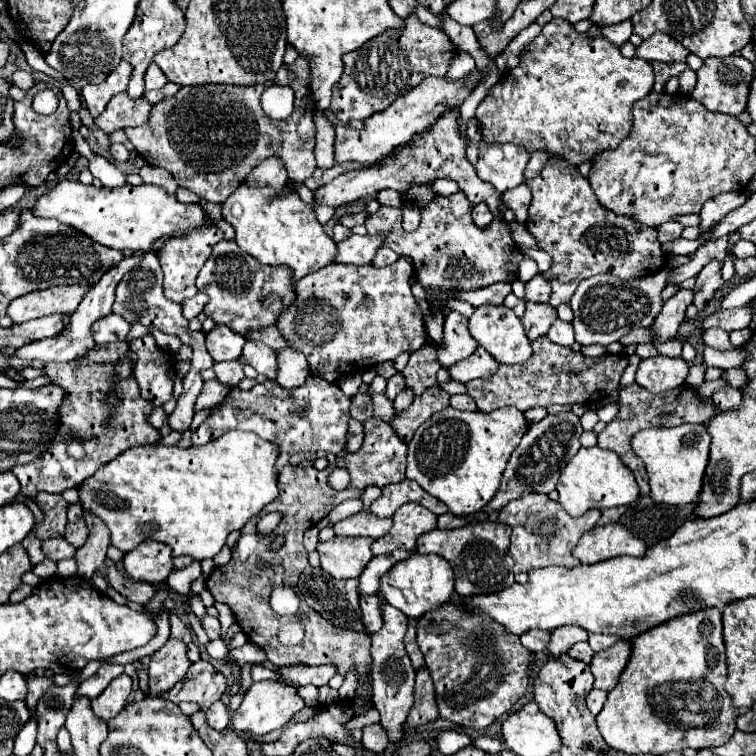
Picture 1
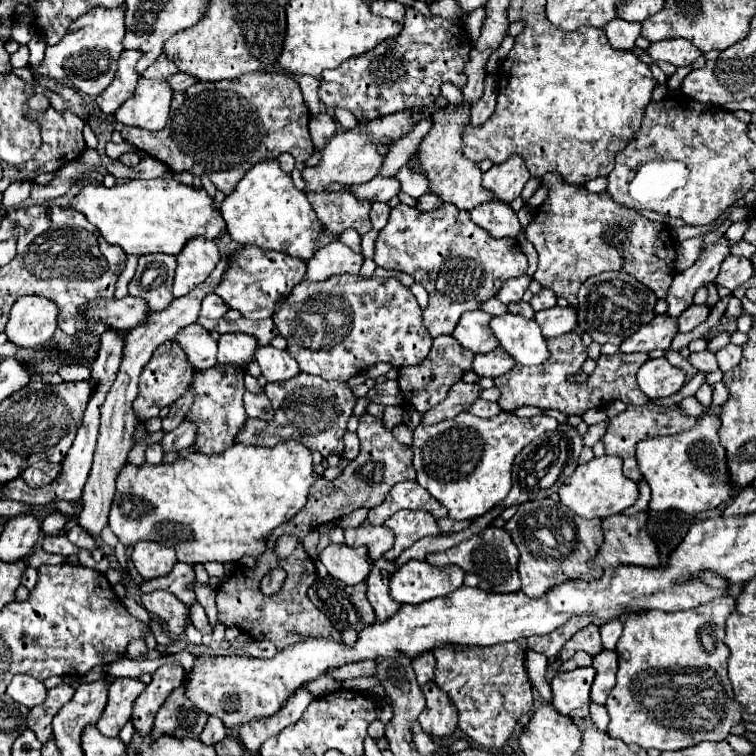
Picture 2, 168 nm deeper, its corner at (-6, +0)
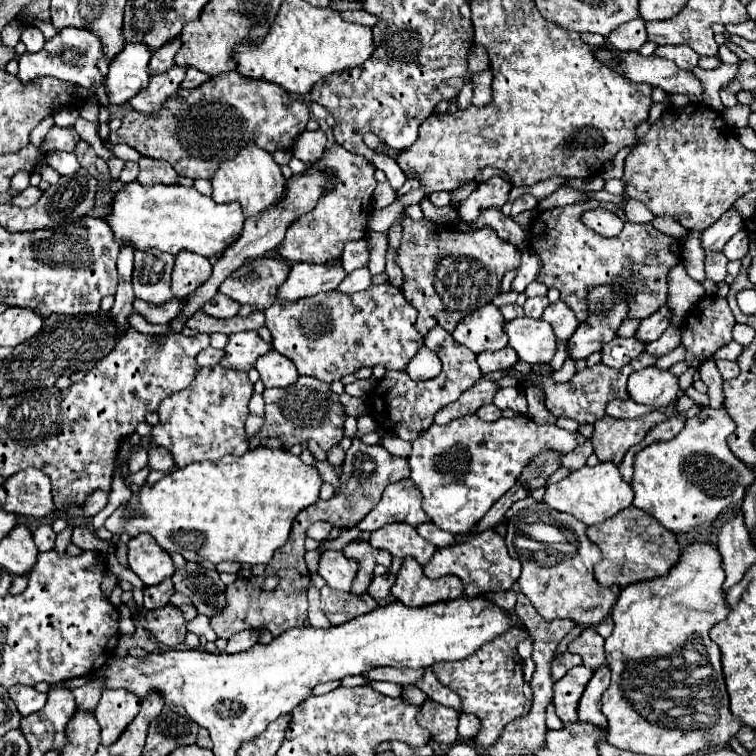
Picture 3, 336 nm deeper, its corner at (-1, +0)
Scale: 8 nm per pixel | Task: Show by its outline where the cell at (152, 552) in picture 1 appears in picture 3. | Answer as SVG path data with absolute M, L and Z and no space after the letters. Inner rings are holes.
M141 533L129 541L129 569L149 587L171 577L175 565L169 553L149 533Z

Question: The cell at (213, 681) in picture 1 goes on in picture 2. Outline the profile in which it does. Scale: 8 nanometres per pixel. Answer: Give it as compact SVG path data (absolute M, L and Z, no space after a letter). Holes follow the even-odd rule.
M180 685L158 711L152 737L200 737L206 721L208 715L202 715L202 711L198 711L198 707L194 707L190 699L186 699L186 685Z

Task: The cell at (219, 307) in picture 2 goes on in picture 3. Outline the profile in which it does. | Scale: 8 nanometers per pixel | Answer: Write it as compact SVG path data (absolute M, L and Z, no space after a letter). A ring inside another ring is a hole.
M217 293L209 303L203 305L203 311L205 311L207 315L211 315L211 317L221 317L221 319L225 319L225 317L235 317L235 315L239 313L239 309L241 309L241 303L233 303L233 299L229 299L229 297L221 295L221 293Z

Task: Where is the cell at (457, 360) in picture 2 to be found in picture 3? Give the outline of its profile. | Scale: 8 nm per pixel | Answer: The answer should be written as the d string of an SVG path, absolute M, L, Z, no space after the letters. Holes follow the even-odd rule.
M433 327L425 337L425 347L435 351L437 357L443 363L443 369L437 377L429 381L413 381L405 371L387 371L383 379L379 379L369 393L371 403L371 417L379 423L381 429L395 433L403 441L413 441L421 431L427 431L433 425L433 415L443 409L447 403L453 403L461 397L463 391L473 387L483 375L477 367L475 353L467 347L459 345L451 333L447 333L443 327Z

